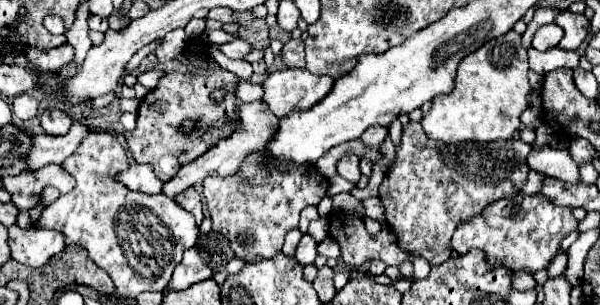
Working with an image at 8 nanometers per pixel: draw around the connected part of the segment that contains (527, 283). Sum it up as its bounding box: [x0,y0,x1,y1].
[513,271,535,289]

